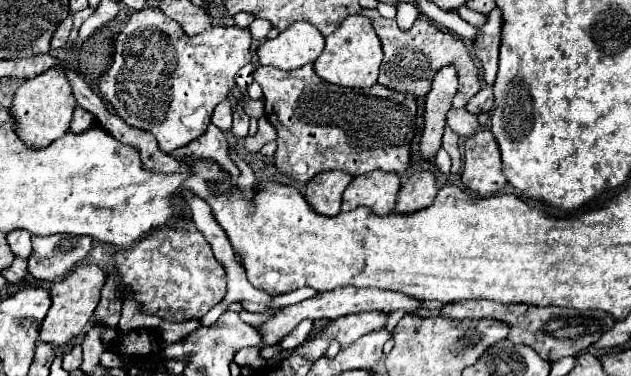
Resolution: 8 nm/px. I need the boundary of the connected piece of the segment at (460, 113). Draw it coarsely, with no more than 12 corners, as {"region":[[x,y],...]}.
{"region":[[451,109],[447,125],[463,137],[481,129],[477,115]]}

